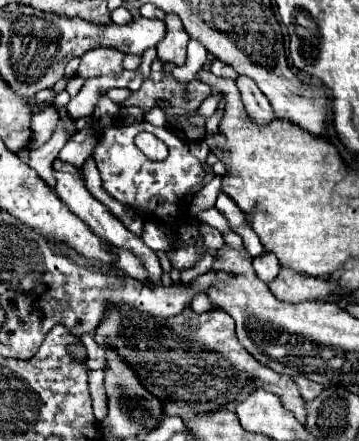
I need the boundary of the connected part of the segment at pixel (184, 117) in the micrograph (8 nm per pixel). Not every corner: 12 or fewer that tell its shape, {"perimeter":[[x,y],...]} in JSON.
{"perimeter":[[163,62],[123,106],[147,114],[163,108],[169,128],[191,126],[205,132],[197,114],[209,96],[207,84],[191,80],[181,86]]}

